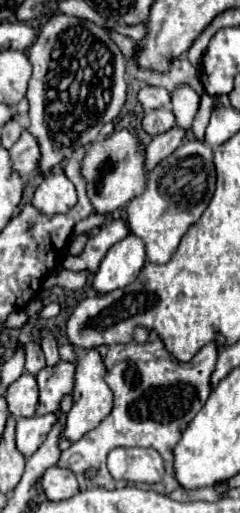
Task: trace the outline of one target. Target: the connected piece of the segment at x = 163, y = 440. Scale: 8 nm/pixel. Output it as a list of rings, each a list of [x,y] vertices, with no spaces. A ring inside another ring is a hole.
[[[160,339],[148,341],[144,345],[138,345],[138,343],[112,345],[108,349],[104,363],[108,371],[106,383],[114,391],[114,409],[96,429],[88,431],[80,441],[72,443],[66,451],[60,453],[58,467],[70,469],[76,475],[80,489],[92,489],[92,487],[118,489],[128,483],[112,479],[112,475],[106,469],[106,455],[116,447],[152,447],[162,455],[166,473],[162,481],[158,481],[156,485],[150,485],[150,491],[156,491],[162,495],[172,493],[178,487],[174,479],[172,451],[182,435],[182,429],[186,429],[186,425],[194,419],[194,415],[204,407],[212,391],[210,375],[216,367],[216,357],[218,357],[216,343],[204,345],[196,353],[196,357],[188,363],[172,359],[172,355],[164,349]],[[88,467],[96,469],[96,479],[92,481],[84,479],[84,471]]]

